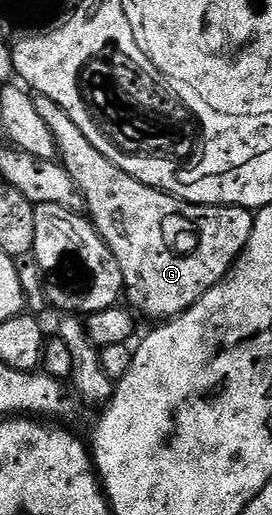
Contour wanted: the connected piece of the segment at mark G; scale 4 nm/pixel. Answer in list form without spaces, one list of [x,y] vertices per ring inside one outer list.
[[[34,94],[35,109],[39,109],[39,117],[47,125],[47,129],[55,137],[57,153],[62,167],[71,173],[75,185],[85,198],[85,211],[102,241],[115,253],[115,261],[119,261],[119,269],[123,269],[125,278],[124,294],[127,303],[134,312],[146,315],[153,321],[168,321],[183,314],[188,307],[194,307],[199,300],[229,274],[241,252],[249,243],[253,232],[254,212],[247,207],[208,207],[198,203],[188,203],[176,199],[165,191],[151,189],[135,177],[123,173],[119,165],[107,161],[87,137],[83,137],[79,125],[67,117],[67,113],[51,97]]]

